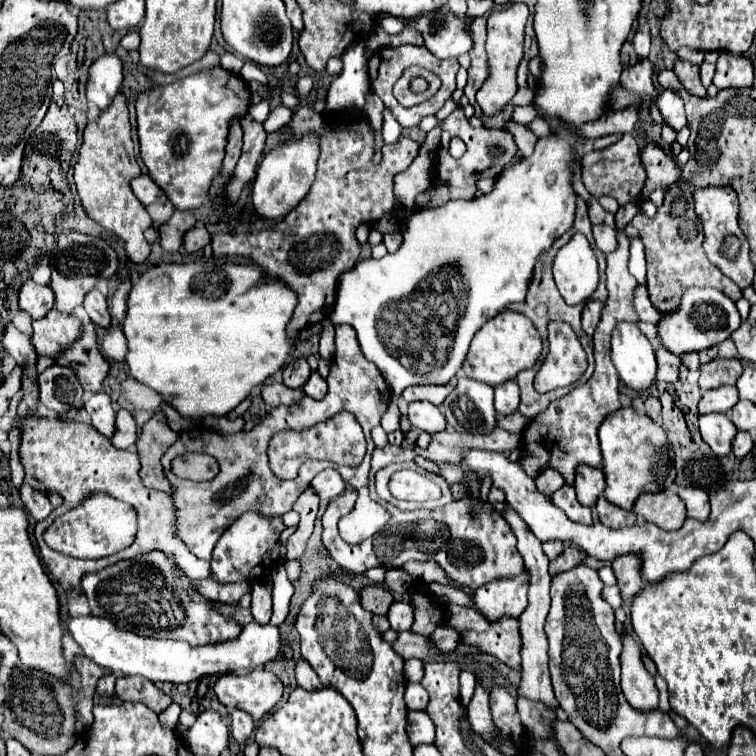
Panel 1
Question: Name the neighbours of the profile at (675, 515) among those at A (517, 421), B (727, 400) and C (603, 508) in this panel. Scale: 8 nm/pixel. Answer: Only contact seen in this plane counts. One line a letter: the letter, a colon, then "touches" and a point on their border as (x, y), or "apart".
A: apart
B: apart
C: touches (636, 514)

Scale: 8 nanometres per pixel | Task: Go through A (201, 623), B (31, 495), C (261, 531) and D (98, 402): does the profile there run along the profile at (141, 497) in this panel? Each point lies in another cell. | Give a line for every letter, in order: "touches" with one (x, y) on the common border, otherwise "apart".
A: touches (134, 558)
B: touches (34, 488)
C: touches (209, 568)
D: touches (98, 432)

